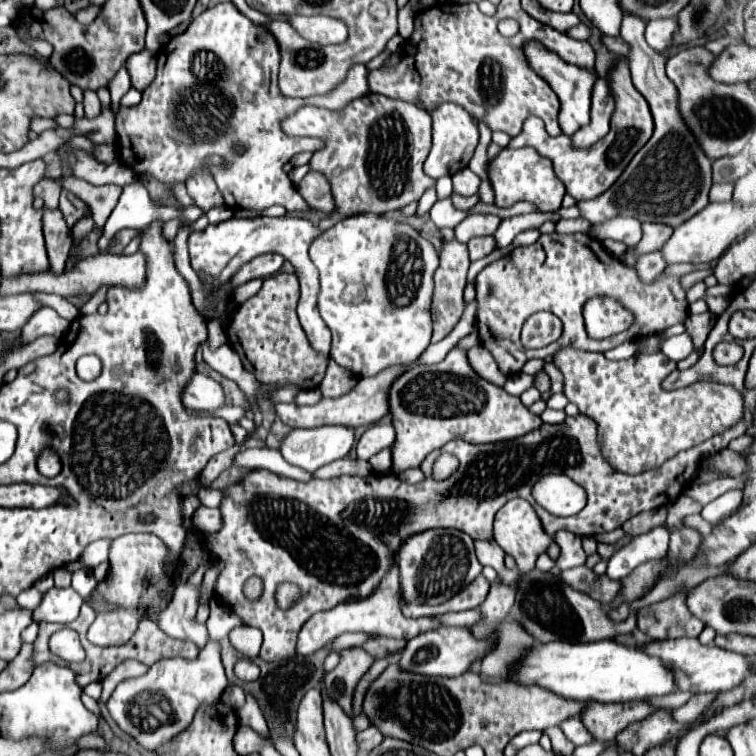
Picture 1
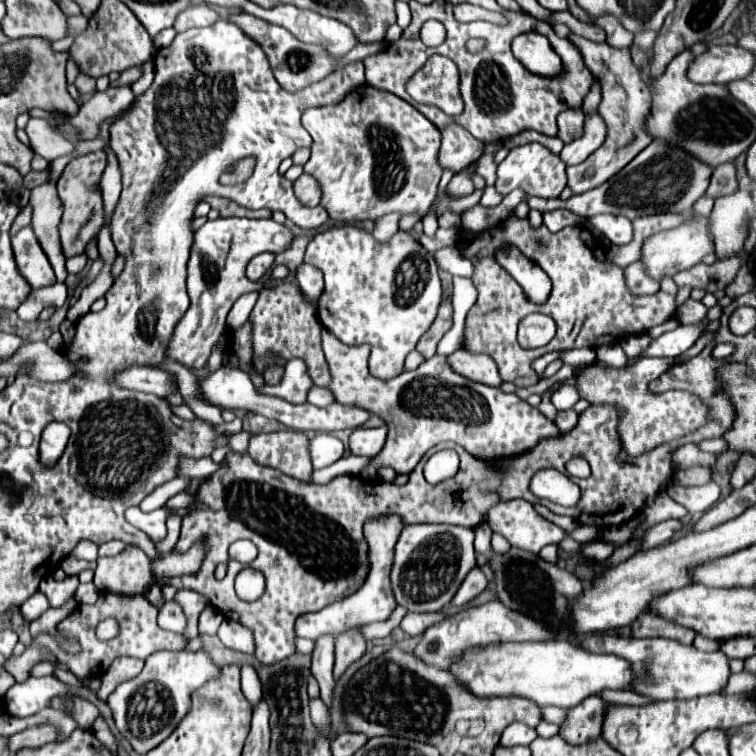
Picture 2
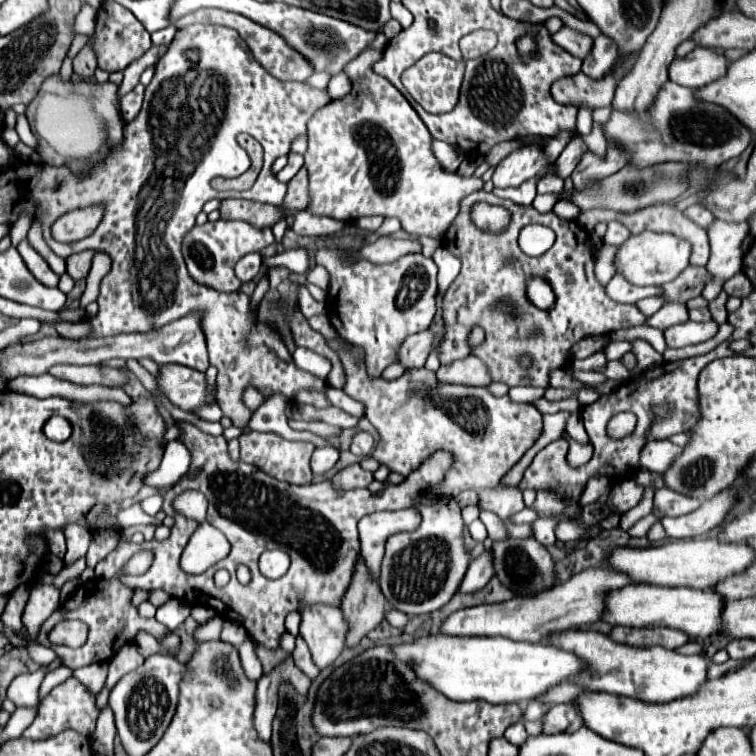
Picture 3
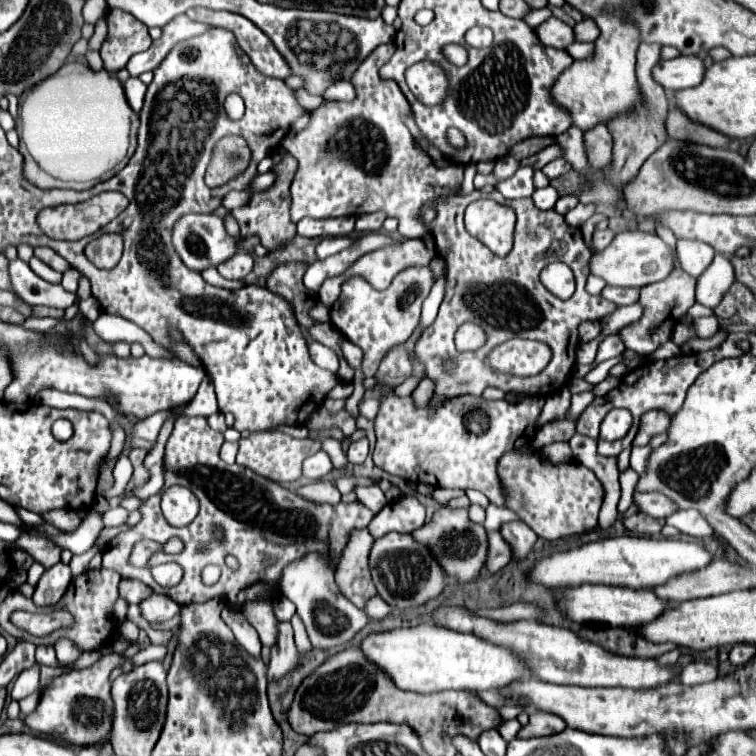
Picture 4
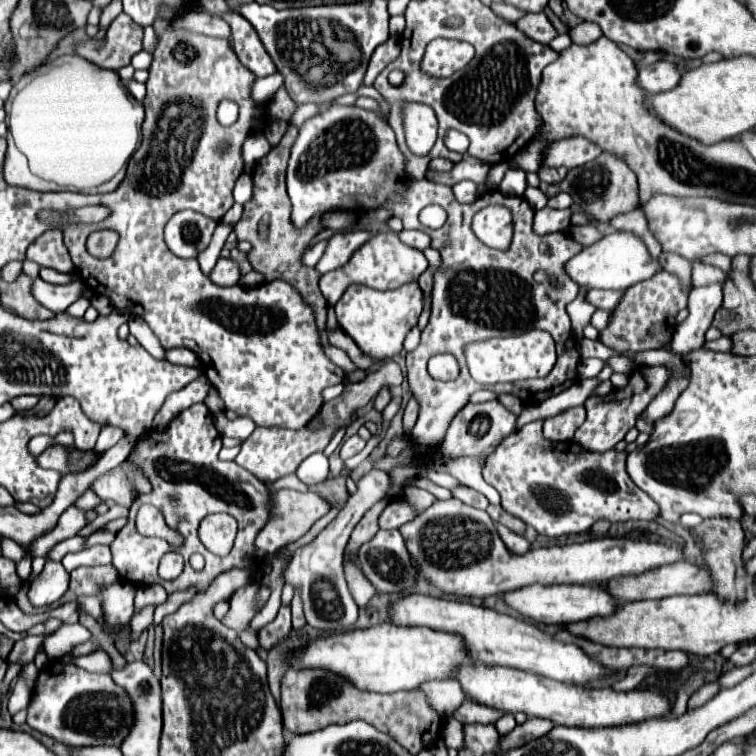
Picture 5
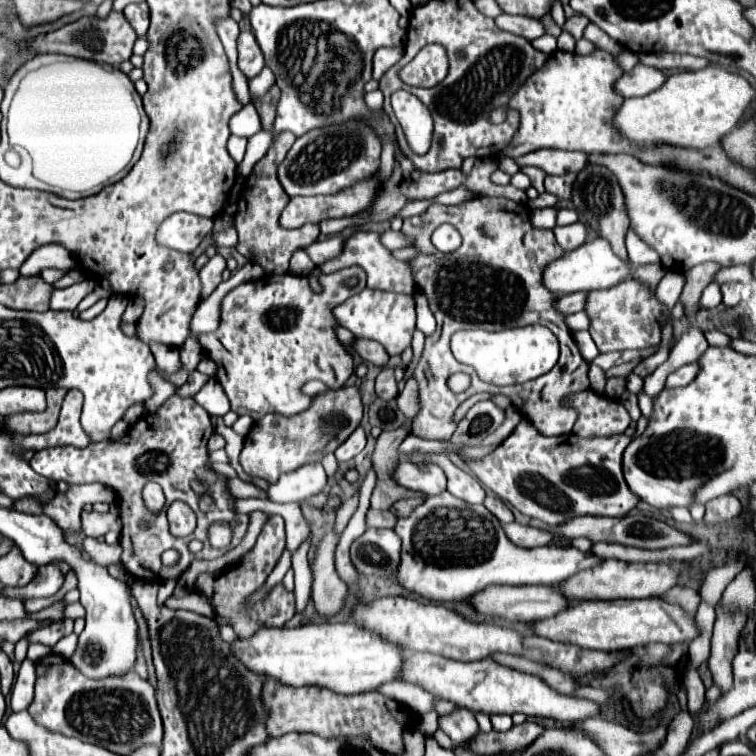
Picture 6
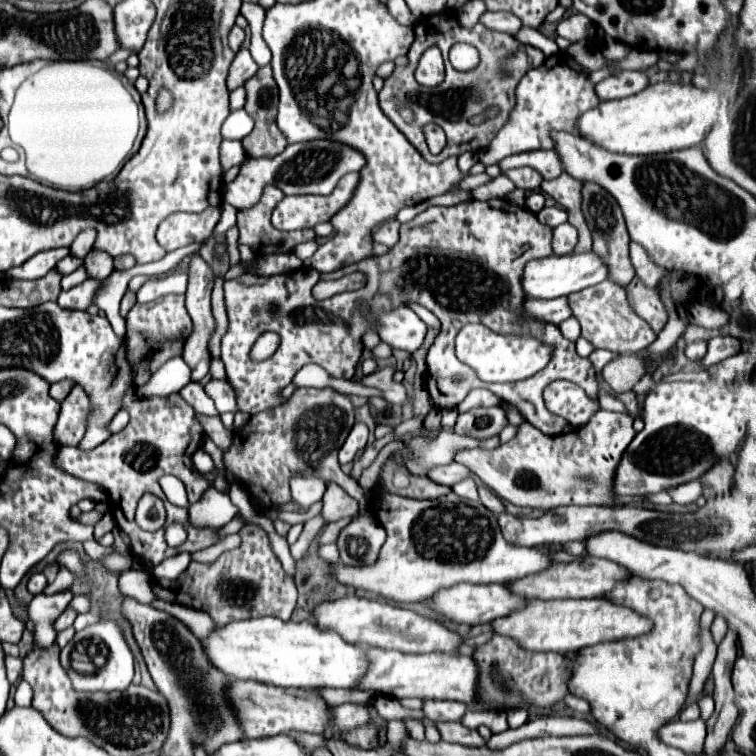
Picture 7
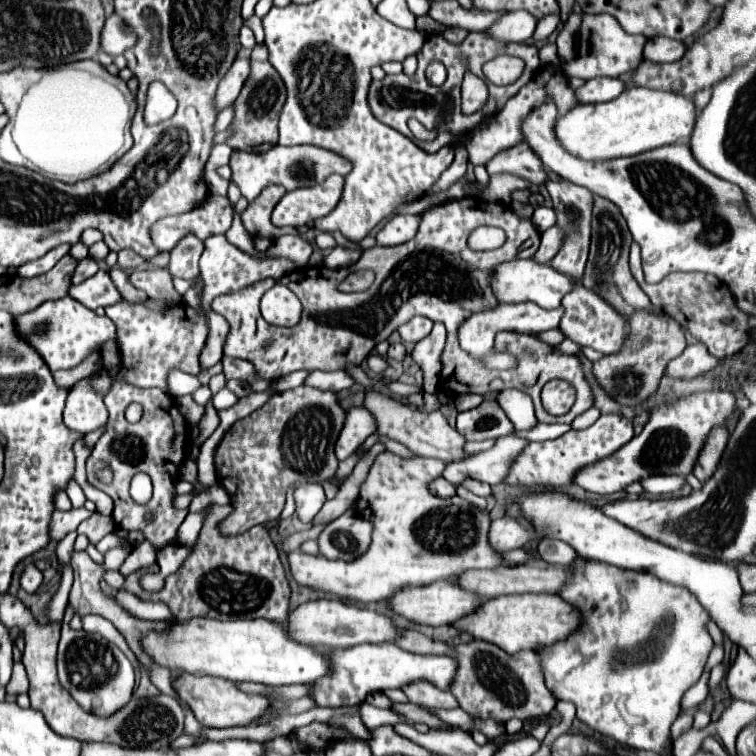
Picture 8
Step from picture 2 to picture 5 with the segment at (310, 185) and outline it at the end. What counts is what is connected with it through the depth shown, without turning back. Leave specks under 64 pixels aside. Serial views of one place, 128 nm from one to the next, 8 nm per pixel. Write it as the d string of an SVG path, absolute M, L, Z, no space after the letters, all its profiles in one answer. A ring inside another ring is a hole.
M284 134L280 144L268 156L264 156L258 162L258 168L252 174L252 178L256 178L254 198L248 204L244 204L244 214L242 214L240 222L234 226L234 232L236 232L238 240L248 240L252 244L248 258L250 258L254 270L264 274L266 282L284 280L300 292L304 302L312 308L322 344L326 344L326 310L328 310L328 304L326 304L326 300L324 300L324 296L318 288L320 274L314 268L308 268L302 262L302 254L308 248L310 240L321 231L320 222L323 214L313 216L311 228L304 228L304 230L294 228L294 224L290 222L290 198L286 194L286 168L288 168L290 146L292 146L294 140L296 140L296 134ZM266 220L268 220L268 234L264 232Z

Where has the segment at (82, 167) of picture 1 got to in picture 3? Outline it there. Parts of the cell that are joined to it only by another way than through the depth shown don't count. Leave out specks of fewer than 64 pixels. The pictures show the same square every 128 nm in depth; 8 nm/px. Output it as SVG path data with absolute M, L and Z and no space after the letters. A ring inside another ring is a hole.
M18 116L18 122L16 122L16 132L18 132L20 140L22 140L26 146L30 146L32 150L36 150L36 148L38 148L38 138L36 138L36 134L32 132L30 122L26 120L26 116Z

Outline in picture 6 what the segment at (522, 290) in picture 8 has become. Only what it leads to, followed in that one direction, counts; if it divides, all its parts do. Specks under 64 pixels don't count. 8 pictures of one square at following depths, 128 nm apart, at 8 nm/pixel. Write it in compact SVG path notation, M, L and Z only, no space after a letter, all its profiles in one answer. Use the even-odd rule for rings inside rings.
M590 238L584 246L566 252L556 262L548 264L544 270L544 284L550 292L564 296L572 292L590 292L590 290L604 290L616 286L616 282L622 282L626 278L634 276L634 264L630 260L622 260L614 254L612 246L608 246L606 238Z

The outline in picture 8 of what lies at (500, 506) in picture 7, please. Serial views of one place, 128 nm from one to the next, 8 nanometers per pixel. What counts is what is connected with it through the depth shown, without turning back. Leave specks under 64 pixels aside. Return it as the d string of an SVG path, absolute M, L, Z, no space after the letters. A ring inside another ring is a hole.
M464 480L462 486L472 490L476 496L482 496L482 498L488 498L492 494L492 488L488 484L484 484L484 482L478 482L478 480Z

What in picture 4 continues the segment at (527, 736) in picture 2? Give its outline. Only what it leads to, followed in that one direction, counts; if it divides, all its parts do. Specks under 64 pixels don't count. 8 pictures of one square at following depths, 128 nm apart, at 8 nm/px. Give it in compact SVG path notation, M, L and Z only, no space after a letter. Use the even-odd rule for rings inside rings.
M508 720L508 722L504 722L504 724L498 728L498 732L500 732L500 736L502 736L506 742L510 742L510 740L516 738L516 734L520 732L520 728L522 728L522 724L520 724L518 720Z

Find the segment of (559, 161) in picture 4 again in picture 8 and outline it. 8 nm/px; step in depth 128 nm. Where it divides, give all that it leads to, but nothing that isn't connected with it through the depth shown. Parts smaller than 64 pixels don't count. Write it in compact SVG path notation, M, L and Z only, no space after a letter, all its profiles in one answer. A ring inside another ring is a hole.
M560 180L560 182L546 182L548 194L554 202L554 210L558 216L558 226L566 230L566 242L562 246L562 250L552 258L552 266L564 274L570 274L574 278L580 278L580 274L584 272L586 260L588 260L588 246L590 246L590 216L592 216L592 194L582 188L576 186L568 180Z

